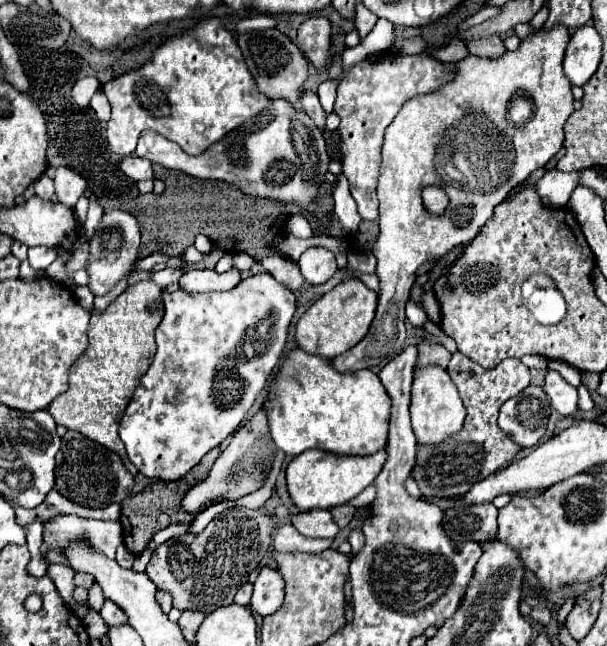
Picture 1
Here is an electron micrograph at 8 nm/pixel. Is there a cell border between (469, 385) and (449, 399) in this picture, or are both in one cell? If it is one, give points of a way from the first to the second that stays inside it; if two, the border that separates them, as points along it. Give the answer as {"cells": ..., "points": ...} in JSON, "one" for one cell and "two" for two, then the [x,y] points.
{"cells":"two","points":[[448,439],[455,438],[457,434],[460,434],[467,413],[459,390],[457,390],[454,382],[450,379],[447,369]]}

